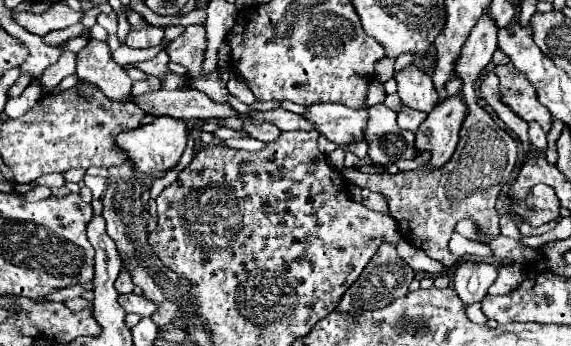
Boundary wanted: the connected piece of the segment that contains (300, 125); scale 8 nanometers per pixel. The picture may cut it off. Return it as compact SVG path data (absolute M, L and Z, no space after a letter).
M273 109L273 111L255 111L251 113L251 117L245 117L243 121L269 121L273 125L277 125L281 131L313 131L311 123L307 123L307 119L303 119L303 115L295 115L289 113L285 109Z

